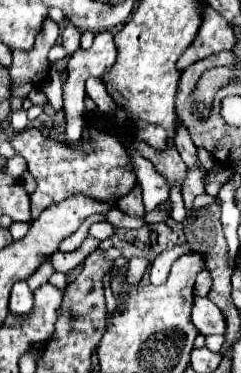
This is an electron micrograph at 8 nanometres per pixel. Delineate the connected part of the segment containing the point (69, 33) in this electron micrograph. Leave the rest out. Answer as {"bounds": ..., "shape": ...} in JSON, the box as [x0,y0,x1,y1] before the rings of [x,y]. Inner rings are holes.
{"bounds":[58,25,80,69],"shape":[[[68,25],[64,31],[62,31],[62,47],[66,49],[66,57],[58,61],[58,69],[64,69],[66,67],[66,61],[70,59],[72,53],[76,53],[76,49],[80,49],[80,31],[72,25]]]}

